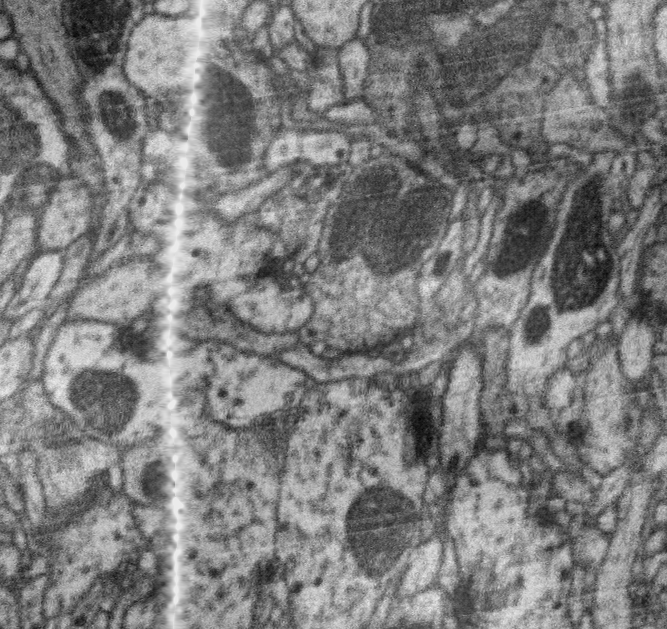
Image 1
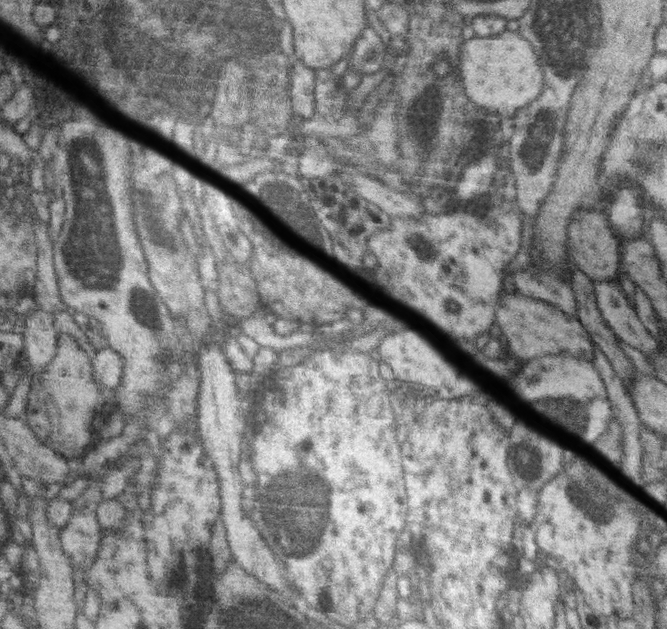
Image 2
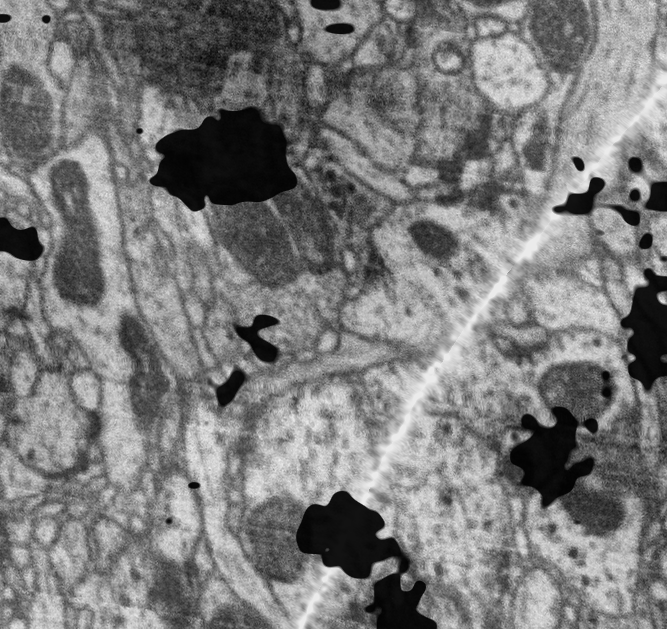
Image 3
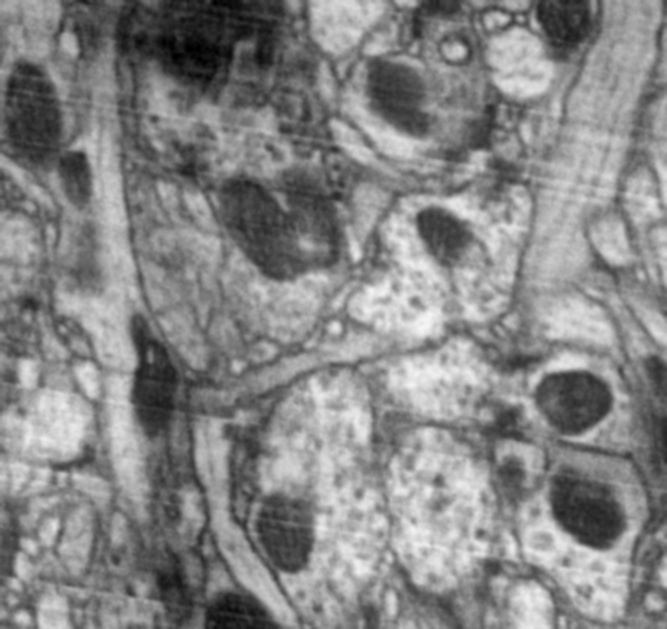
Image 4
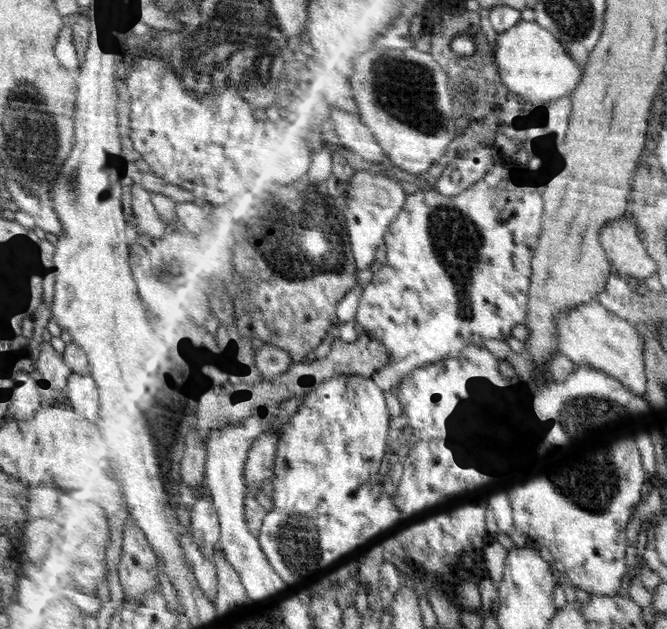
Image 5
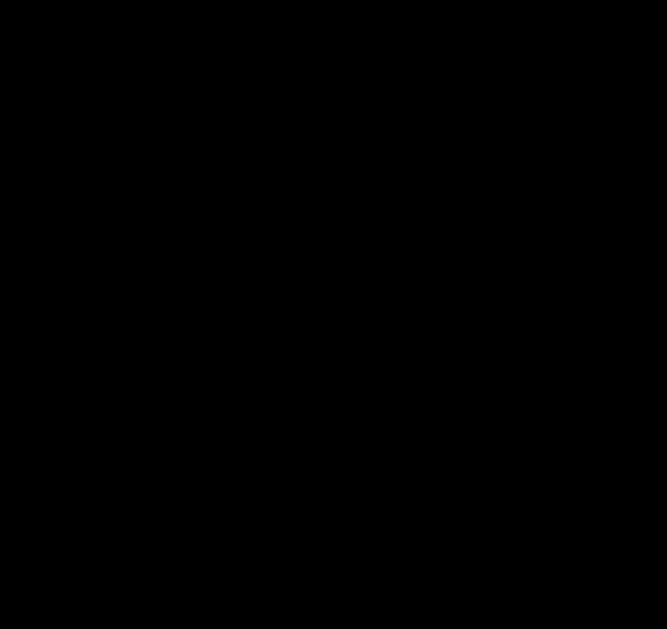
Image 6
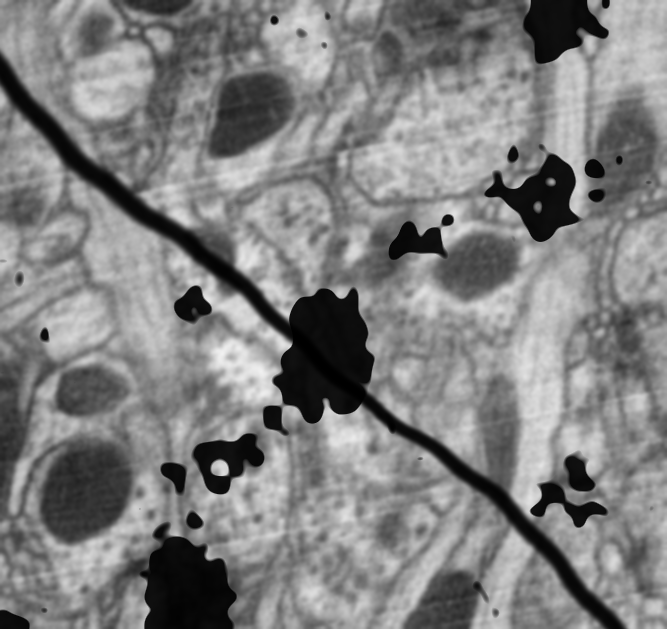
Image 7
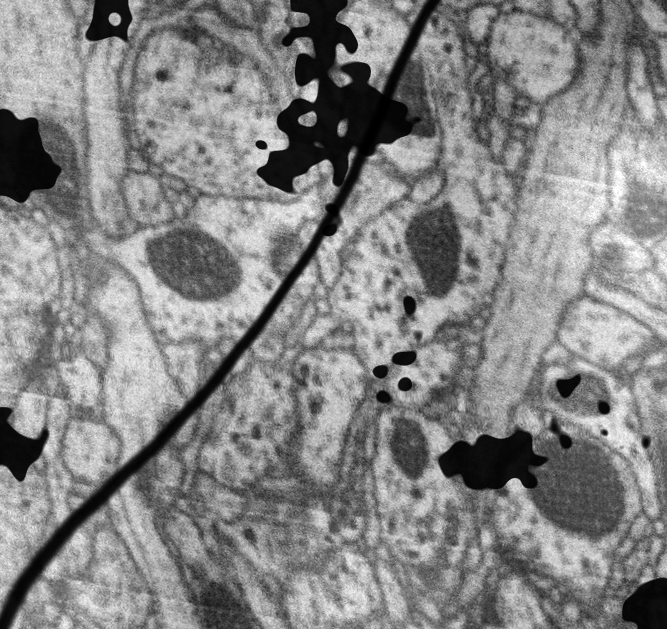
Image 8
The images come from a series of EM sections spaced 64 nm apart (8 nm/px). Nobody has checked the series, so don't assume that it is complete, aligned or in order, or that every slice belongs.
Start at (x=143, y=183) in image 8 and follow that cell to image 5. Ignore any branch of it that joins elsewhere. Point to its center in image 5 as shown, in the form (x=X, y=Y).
(x=148, y=222)

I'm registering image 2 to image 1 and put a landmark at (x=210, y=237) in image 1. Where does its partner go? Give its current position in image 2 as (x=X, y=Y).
(x=441, y=249)

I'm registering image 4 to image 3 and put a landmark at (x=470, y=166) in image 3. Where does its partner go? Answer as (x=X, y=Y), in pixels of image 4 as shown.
(x=476, y=157)

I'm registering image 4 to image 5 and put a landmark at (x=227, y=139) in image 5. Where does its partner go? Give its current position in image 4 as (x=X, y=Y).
(x=229, y=123)

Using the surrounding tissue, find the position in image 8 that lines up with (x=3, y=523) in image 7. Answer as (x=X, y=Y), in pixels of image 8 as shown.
(x=662, y=523)

